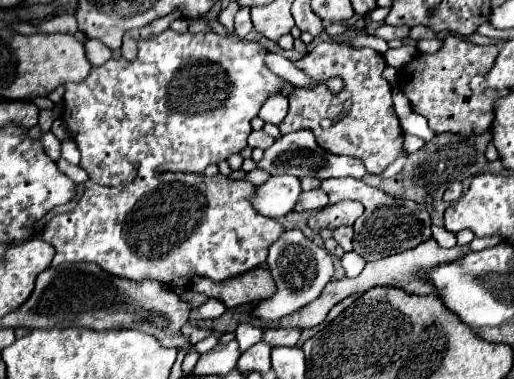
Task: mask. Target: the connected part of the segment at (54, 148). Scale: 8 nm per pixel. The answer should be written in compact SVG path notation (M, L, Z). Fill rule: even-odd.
M52 133L42 135L42 145L44 145L44 151L50 159L54 159L54 161L60 159L60 141Z

